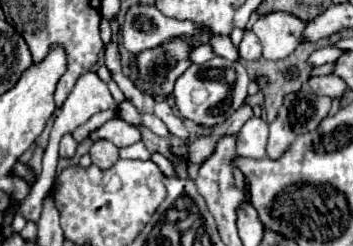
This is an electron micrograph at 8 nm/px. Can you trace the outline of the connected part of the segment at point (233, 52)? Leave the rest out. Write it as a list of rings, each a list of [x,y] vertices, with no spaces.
[[[211,35],[207,43],[213,47],[215,55],[225,57],[225,59],[231,59],[231,61],[239,59],[237,47],[235,47],[235,45],[233,45],[233,41],[229,39],[229,35]]]

